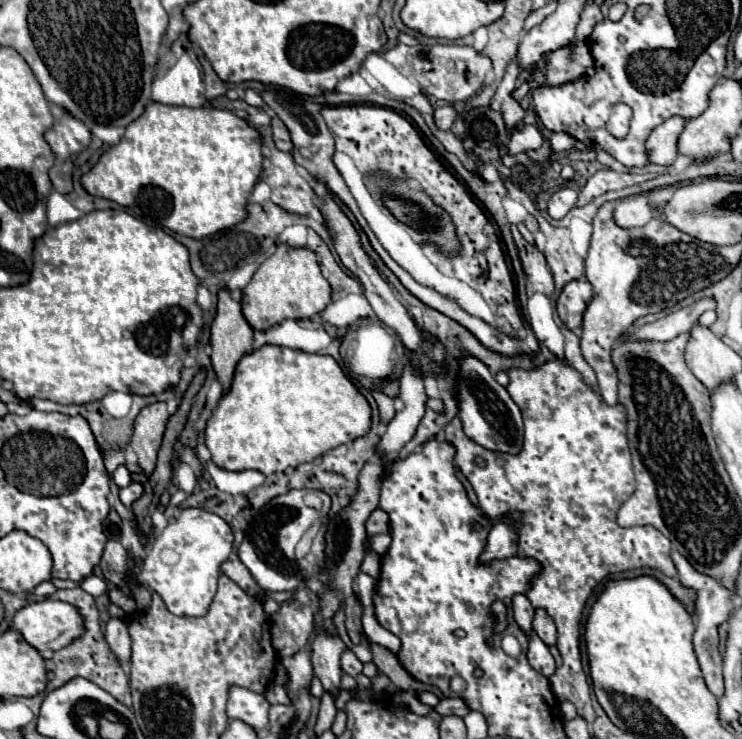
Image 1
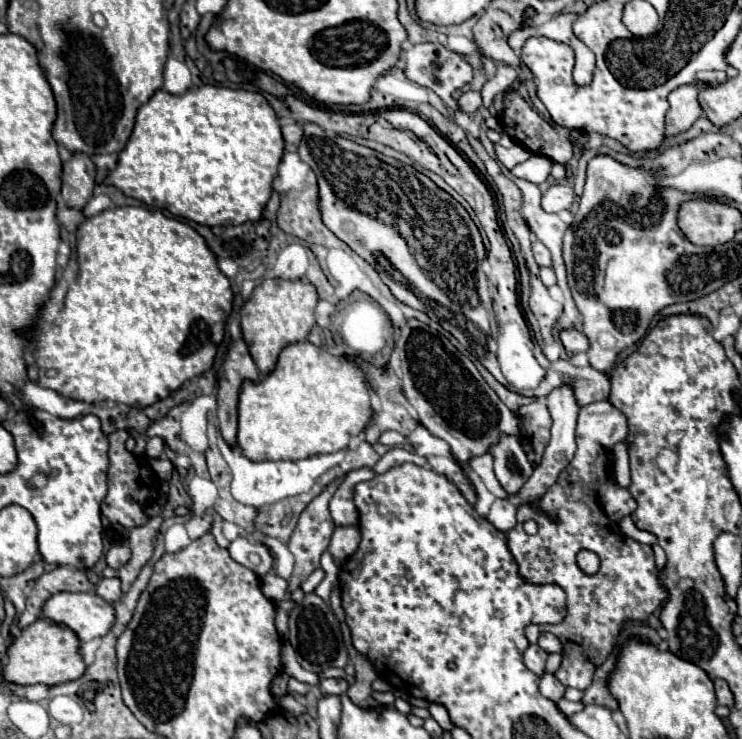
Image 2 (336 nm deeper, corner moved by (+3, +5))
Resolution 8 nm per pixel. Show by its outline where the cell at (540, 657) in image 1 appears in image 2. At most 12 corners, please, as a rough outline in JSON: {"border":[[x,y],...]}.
{"border":[[543,673],[539,681],[541,693],[559,701],[565,687],[553,673]]}

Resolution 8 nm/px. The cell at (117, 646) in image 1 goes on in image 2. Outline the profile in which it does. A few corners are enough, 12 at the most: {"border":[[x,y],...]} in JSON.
{"border":[[117,577],[101,579],[97,595],[115,603],[123,595]]}

